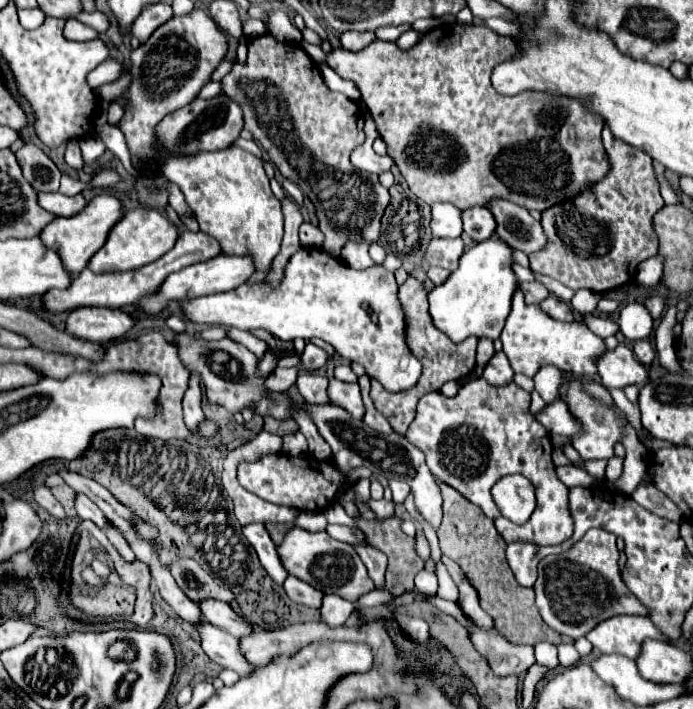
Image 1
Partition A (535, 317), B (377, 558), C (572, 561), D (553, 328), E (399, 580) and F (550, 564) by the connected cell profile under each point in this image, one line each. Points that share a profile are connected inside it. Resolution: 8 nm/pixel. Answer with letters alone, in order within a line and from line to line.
A D
B
C F
E

